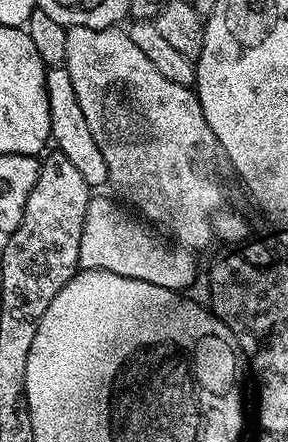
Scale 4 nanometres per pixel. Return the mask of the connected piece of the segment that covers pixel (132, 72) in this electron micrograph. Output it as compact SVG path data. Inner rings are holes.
M120 26L104 27L103 29L67 27L65 32L67 33L67 57L63 66L67 69L67 73L71 73L71 85L75 89L75 97L79 97L79 109L83 109L83 117L87 117L87 126L91 128L91 137L95 137L95 145L99 145L99 153L103 153L103 161L106 162L109 174L108 186L114 187L118 191L116 194L142 220L148 221L154 228L160 229L166 236L172 237L182 247L187 247L194 253L200 253L209 242L214 242L212 218L216 211L222 210L224 203L221 202L225 199L225 187L221 184L223 152L221 146L217 144L217 138L211 125L207 125L207 117L203 117L203 109L197 100L196 90L183 85L175 85L175 81L167 81L167 77L163 77L163 73L159 73L159 69L155 69L155 65L151 65L151 61L147 61L147 56L135 46L135 41L131 41L128 30L122 29Z

